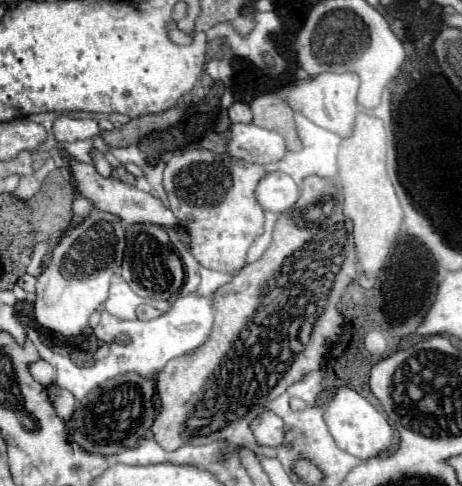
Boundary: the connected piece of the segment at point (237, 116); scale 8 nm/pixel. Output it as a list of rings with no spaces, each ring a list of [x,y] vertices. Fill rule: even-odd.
[[[233,103],[231,107],[229,107],[229,119],[233,121],[233,123],[251,123],[251,109],[249,109],[249,105],[245,105],[245,103]]]

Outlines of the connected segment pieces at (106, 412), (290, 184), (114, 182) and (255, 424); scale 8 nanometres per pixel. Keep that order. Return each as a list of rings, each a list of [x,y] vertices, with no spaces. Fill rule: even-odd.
[[[123,373],[105,381],[79,401],[73,417],[65,423],[67,439],[79,443],[83,451],[97,455],[115,455],[121,449],[135,449],[137,443],[149,435],[155,421],[155,393],[155,381],[137,373]]]
[[[269,173],[261,179],[255,197],[265,211],[285,213],[299,199],[299,185],[285,173]]]
[[[67,157],[69,159],[69,169],[71,169],[71,175],[73,179],[77,181],[75,183],[75,189],[85,197],[89,199],[99,211],[107,211],[107,213],[113,213],[117,215],[123,223],[153,223],[153,225],[163,225],[163,227],[173,227],[177,225],[177,219],[175,215],[171,213],[171,209],[163,207],[161,201],[151,195],[151,193],[145,193],[145,191],[139,191],[137,187],[131,187],[131,185],[125,185],[121,183],[119,179],[113,179],[113,177],[101,177],[93,165],[89,163],[81,163],[77,161],[75,157]]]
[[[263,411],[251,421],[251,431],[259,445],[279,447],[283,443],[283,421],[273,411]]]

